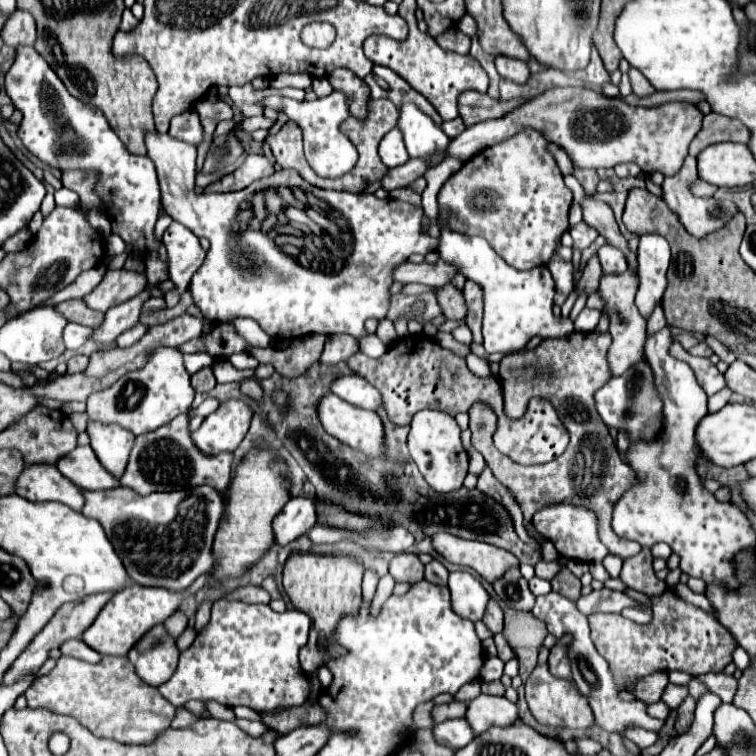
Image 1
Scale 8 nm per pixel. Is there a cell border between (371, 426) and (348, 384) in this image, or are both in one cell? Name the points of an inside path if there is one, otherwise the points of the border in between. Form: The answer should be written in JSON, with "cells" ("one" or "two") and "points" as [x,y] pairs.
{"cells":"two","points":[[331,392],[335,393],[335,395],[338,395],[341,399],[347,401],[347,403],[355,405],[355,407],[361,407],[361,409],[376,411]]}

